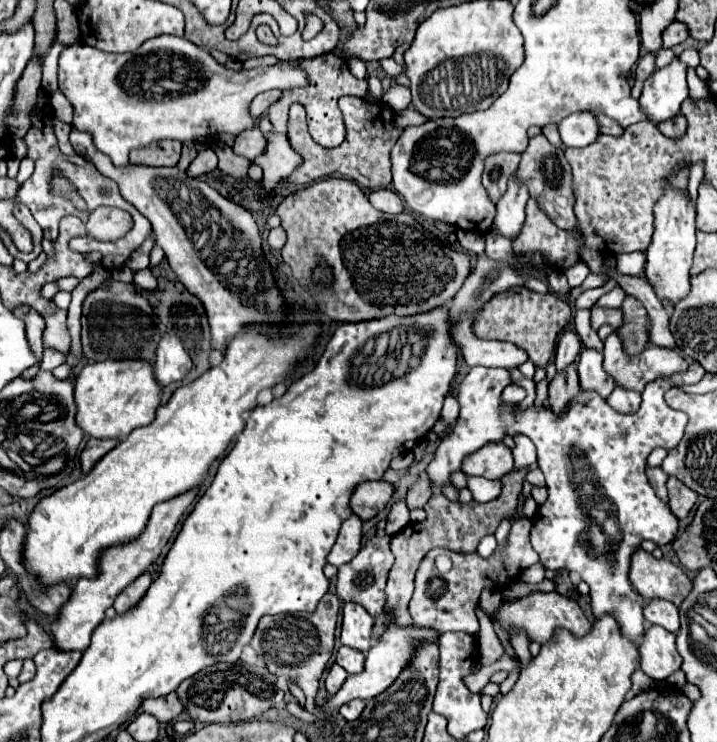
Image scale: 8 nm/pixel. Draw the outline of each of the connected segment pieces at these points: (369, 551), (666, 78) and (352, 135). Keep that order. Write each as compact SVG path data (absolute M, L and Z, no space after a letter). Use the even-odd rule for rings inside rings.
M372 537L362 549L360 553L346 565L342 565L338 569L338 581L336 581L336 595L342 601L354 601L358 605L362 605L372 617L380 615L384 605L386 605L386 581L388 581L388 573L392 569L394 563L394 555L390 551L390 537Z
M676 57L670 65L656 69L644 81L640 103L650 121L660 123L680 113L680 105L688 97L686 69L688 65Z
M342 97L340 99L340 109L344 113L344 123L346 123L346 139L342 145L334 149L326 149L318 145L316 141L310 139L310 133L306 129L306 113L302 105L292 105L290 115L288 115L288 143L290 147L302 157L302 165L296 167L292 175L288 175L284 181L294 183L294 185L306 185L312 183L320 177L332 175L332 173L342 173L344 177L350 177L364 189L382 189L392 183L390 175L390 157L388 151L400 137L402 129L396 127L394 119L396 113L384 103L384 101L374 101L368 105L360 97Z

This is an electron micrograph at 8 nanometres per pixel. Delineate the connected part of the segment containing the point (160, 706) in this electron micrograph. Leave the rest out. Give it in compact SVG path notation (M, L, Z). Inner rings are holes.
M170 693L170 695L160 697L160 699L144 699L142 709L146 713L154 715L158 721L168 723L168 721L176 719L184 711L184 705L182 705L182 701L178 699L176 693Z

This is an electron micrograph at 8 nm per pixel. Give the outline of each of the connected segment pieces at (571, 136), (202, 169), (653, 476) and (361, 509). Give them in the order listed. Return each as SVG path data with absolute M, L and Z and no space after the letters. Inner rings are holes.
M578 111L558 123L566 147L588 147L598 137L596 117L590 111Z
M206 149L206 151L200 151L196 155L196 159L190 163L188 167L188 175L192 177L198 177L198 175L204 175L208 171L214 171L216 169L216 153L212 149Z
M646 465L646 475L648 475L650 485L656 489L658 497L666 501L668 499L668 495L666 495L666 479L668 479L668 475L662 471L662 467L650 467L650 465Z
M386 481L362 483L352 493L350 509L362 521L368 521L368 519L376 517L386 507L386 503L390 501L392 493L394 493L394 487L390 483L386 483Z

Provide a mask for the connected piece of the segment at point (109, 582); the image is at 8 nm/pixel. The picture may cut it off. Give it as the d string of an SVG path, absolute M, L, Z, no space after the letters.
M190 489L188 493L180 493L180 497L172 497L172 501L164 501L156 505L150 513L144 533L140 533L132 541L126 541L124 545L114 545L112 549L104 549L104 553L100 553L96 579L80 577L72 589L70 599L64 603L64 607L60 609L60 615L52 623L52 637L54 637L56 649L84 651L90 645L90 635L102 623L104 611L112 607L116 595L126 585L130 585L136 577L140 577L158 559L160 551L166 547L168 539L172 537L182 513L188 509L188 505L194 501L196 495L198 495L198 489Z

